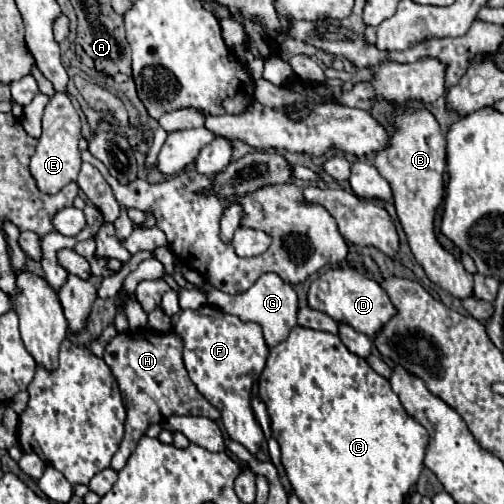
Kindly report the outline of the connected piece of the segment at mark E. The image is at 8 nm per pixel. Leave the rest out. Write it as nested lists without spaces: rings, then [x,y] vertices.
[[[57,92],[43,114],[43,134],[39,138],[37,150],[31,158],[31,176],[37,188],[45,194],[57,194],[65,184],[73,182],[81,168],[81,152],[79,152],[79,138],[81,138],[81,118],[71,104],[67,92]]]

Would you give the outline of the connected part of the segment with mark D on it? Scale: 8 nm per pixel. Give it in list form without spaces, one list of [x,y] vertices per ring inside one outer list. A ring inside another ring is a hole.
[[[329,268],[311,282],[307,300],[309,308],[321,310],[329,314],[335,322],[349,324],[351,328],[367,334],[369,338],[373,338],[373,334],[377,334],[377,330],[381,330],[381,326],[385,326],[385,322],[393,318],[393,304],[389,302],[385,290],[381,290],[381,286],[375,280],[367,278],[355,268]]]

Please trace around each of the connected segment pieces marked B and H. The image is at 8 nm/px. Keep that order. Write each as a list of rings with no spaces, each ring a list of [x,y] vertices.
[[[397,110],[391,116],[391,122],[397,128],[397,132],[391,136],[389,146],[377,154],[375,168],[391,184],[397,216],[407,234],[411,252],[437,286],[441,286],[459,300],[469,298],[473,296],[473,276],[463,268],[463,264],[453,254],[443,250],[443,246],[435,238],[433,228],[435,210],[443,202],[443,172],[447,156],[445,138],[439,130],[439,124],[429,110],[415,112]]]
[[[121,332],[117,334],[105,348],[103,354],[105,364],[111,368],[119,390],[123,394],[123,404],[127,410],[125,420],[125,436],[111,460],[113,470],[121,470],[135,450],[139,438],[151,424],[163,422],[165,418],[179,414],[179,416],[205,416],[211,420],[219,420],[219,410],[209,404],[193,386],[185,364],[183,364],[183,340],[175,332]]]

